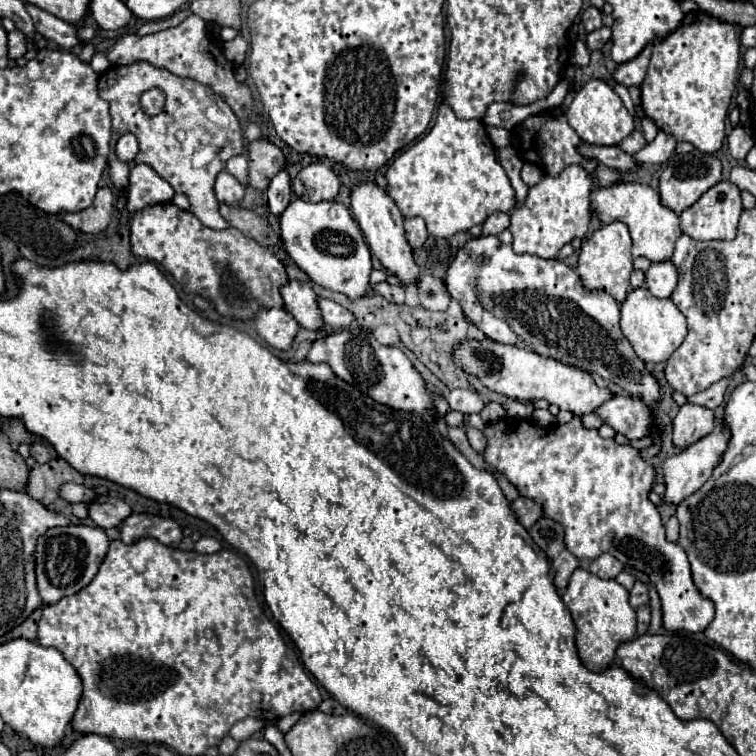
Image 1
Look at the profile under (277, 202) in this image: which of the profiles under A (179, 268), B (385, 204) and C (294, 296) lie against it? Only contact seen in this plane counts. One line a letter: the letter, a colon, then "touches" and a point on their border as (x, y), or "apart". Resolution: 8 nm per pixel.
A: apart
B: apart
C: apart

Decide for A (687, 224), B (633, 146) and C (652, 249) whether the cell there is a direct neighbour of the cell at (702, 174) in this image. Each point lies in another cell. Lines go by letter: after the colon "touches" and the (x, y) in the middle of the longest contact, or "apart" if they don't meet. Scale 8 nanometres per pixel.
A: touches (700, 195)
B: apart
C: touches (664, 205)

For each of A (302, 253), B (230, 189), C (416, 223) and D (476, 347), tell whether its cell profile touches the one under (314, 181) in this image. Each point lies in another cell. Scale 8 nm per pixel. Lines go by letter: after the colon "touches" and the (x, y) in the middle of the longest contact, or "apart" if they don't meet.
A: touches (312, 202)
B: apart
C: apart
D: apart

